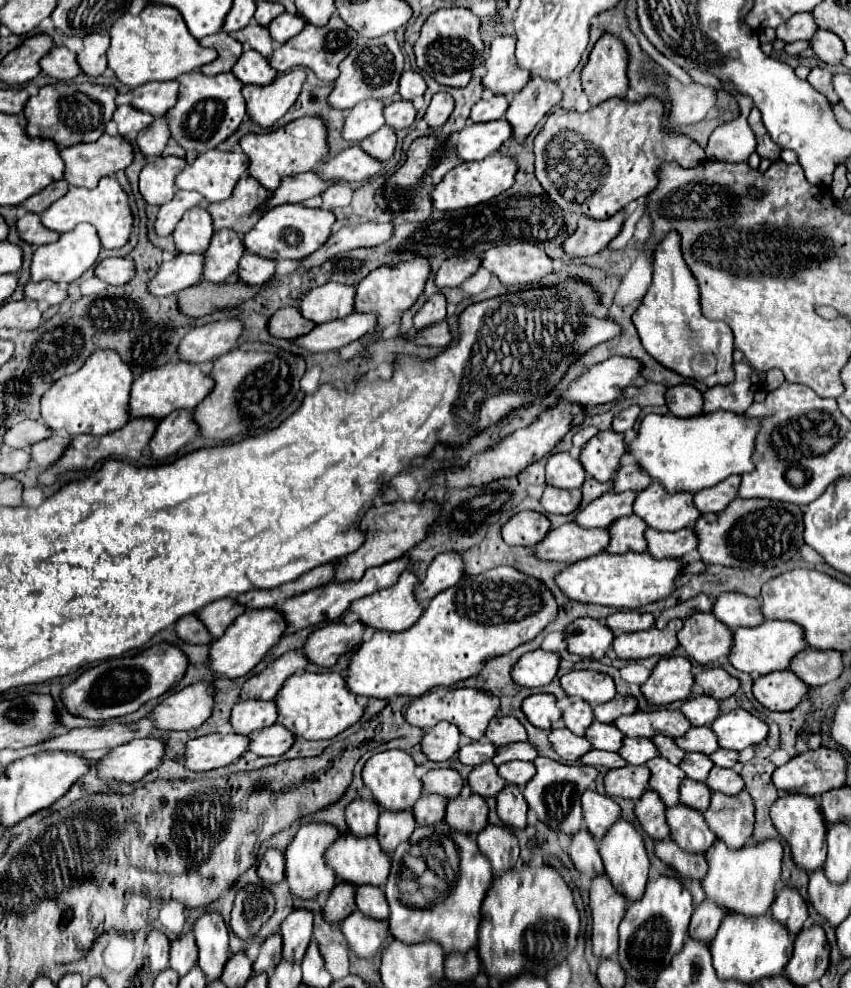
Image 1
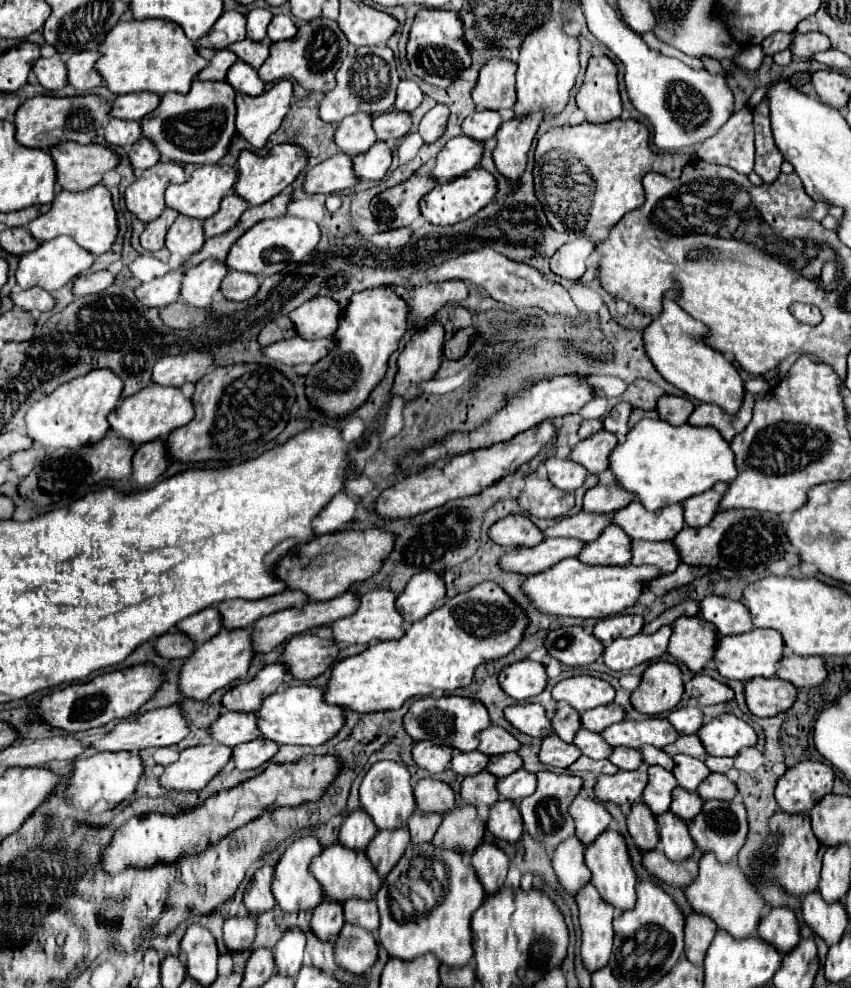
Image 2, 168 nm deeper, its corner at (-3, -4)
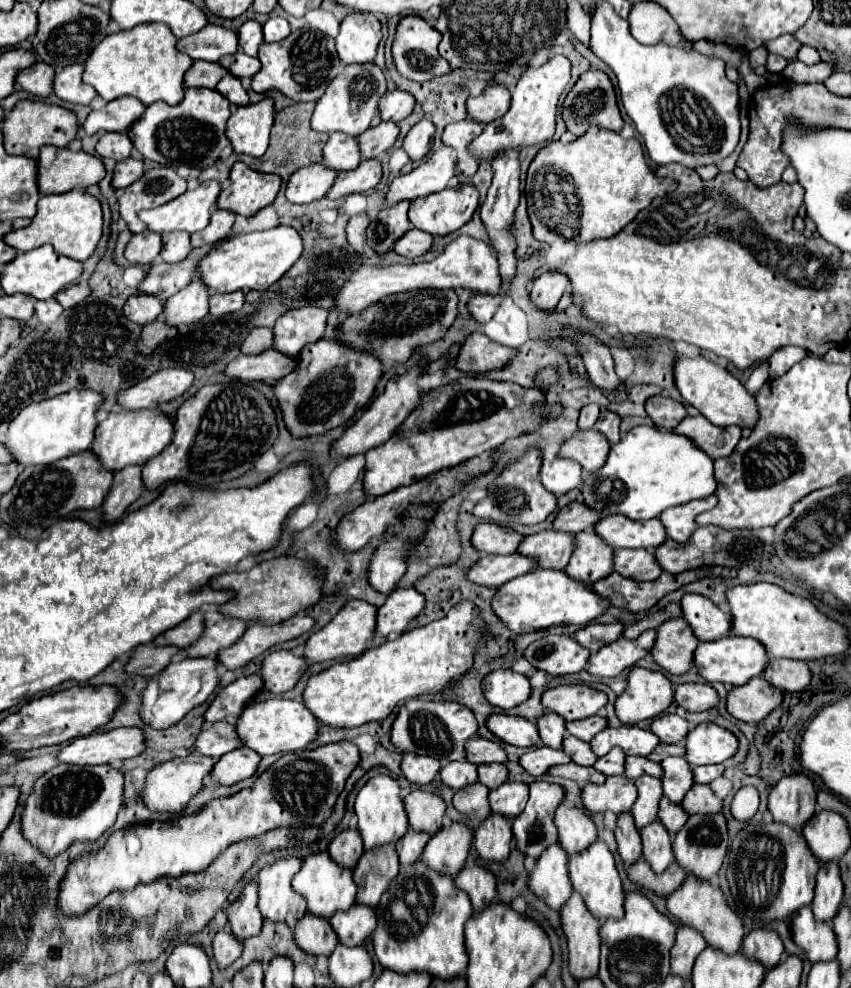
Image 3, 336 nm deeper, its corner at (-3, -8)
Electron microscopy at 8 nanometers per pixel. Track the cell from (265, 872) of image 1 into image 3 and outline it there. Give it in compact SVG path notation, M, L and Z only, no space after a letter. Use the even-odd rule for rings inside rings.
M248 881L238 901L234 901L228 907L228 921L232 927L232 933L242 941L246 937L258 935L264 923L264 917L260 917L260 909L256 907L256 881Z

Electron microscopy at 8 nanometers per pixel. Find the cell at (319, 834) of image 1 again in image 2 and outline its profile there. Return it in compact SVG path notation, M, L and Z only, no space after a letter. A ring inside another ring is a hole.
M302 837L296 839L280 857L278 865L274 867L274 883L272 883L272 895L276 899L276 905L284 913L294 913L294 911L312 911L324 895L320 893L320 885L316 885L316 879L308 873L310 861L322 853L322 845L318 843L316 837Z

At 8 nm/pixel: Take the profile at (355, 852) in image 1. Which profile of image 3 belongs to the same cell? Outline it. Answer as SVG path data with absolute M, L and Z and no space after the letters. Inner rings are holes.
M320 851L320 853L312 853L312 855L304 857L304 865L294 875L292 887L300 895L306 897L308 913L314 913L318 917L328 919L338 909L344 911L344 909L350 909L356 903L356 883L352 881L352 869L344 869L344 867L336 865L336 861L332 861L328 857L328 851Z

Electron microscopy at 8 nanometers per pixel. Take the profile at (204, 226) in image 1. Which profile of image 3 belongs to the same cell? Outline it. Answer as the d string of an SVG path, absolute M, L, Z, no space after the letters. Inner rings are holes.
M166 233L164 235L164 247L160 255L166 263L178 263L186 259L190 251L192 251L190 233Z

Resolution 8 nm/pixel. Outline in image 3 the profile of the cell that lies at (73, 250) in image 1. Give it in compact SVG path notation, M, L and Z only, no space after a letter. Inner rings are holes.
M42 245L38 249L18 253L16 259L12 259L8 263L8 267L2 273L2 289L8 295L24 293L24 295L30 295L30 297L36 297L36 299L50 299L60 289L78 281L80 275L82 275L82 263L80 261L72 261L70 257L64 257L64 255L56 253L52 249L52 245Z

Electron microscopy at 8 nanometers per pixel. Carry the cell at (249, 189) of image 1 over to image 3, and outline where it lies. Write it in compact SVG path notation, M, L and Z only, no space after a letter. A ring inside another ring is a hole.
M214 209L212 219L208 223L208 227L200 233L192 233L192 247L202 247L208 243L216 243L220 239L226 239L232 235L232 225L234 225L236 215L232 211L226 209Z

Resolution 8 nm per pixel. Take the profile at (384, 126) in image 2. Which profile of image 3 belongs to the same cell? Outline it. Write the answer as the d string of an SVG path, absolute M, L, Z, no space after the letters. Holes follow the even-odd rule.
M382 121L376 127L366 129L358 141L360 141L360 151L362 151L362 159L372 159L372 157L380 157L382 153L386 153L398 139L400 127L392 121Z

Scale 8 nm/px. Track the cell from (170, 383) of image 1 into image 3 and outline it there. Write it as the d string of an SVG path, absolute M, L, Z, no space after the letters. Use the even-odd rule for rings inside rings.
M136 409L136 411L112 411L96 429L94 455L110 471L120 471L126 465L142 465L150 457L158 455L172 443L172 417L162 409Z

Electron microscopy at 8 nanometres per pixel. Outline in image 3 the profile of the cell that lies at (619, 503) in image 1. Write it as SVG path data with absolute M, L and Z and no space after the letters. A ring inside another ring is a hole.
M546 529L524 537L518 553L536 557L540 569L564 569L572 549L576 549L574 533L556 533L556 529Z

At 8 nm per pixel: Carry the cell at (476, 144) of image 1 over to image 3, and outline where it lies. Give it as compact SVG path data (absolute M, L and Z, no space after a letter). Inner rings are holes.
M440 147L432 157L422 161L408 175L396 177L390 183L386 205L394 205L402 199L418 199L430 193L438 193L448 187L448 181L456 175L456 151L452 147Z

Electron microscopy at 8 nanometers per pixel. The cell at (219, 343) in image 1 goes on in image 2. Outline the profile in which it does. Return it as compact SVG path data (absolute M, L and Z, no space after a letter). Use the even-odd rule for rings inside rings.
M180 353L162 357L152 369L152 381L156 385L180 387L184 383L196 383L212 367L212 357L206 353Z

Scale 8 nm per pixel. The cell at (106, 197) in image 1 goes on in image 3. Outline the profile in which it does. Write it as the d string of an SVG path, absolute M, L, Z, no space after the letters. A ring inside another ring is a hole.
M68 191L64 195L44 195L38 201L38 213L24 229L16 229L4 237L16 251L30 251L44 243L50 243L60 255L76 261L86 261L98 247L102 237L102 205L86 191Z

